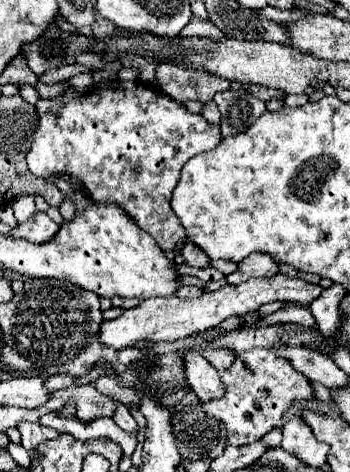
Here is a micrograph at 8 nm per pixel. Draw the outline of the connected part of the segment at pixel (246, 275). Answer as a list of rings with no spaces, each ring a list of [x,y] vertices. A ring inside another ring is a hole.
[[[255,252],[255,254],[251,254],[239,262],[237,272],[229,274],[227,282],[229,284],[241,284],[241,282],[247,282],[249,278],[261,278],[261,276],[271,278],[277,272],[279,272],[279,264],[273,258],[269,258],[269,254]]]

